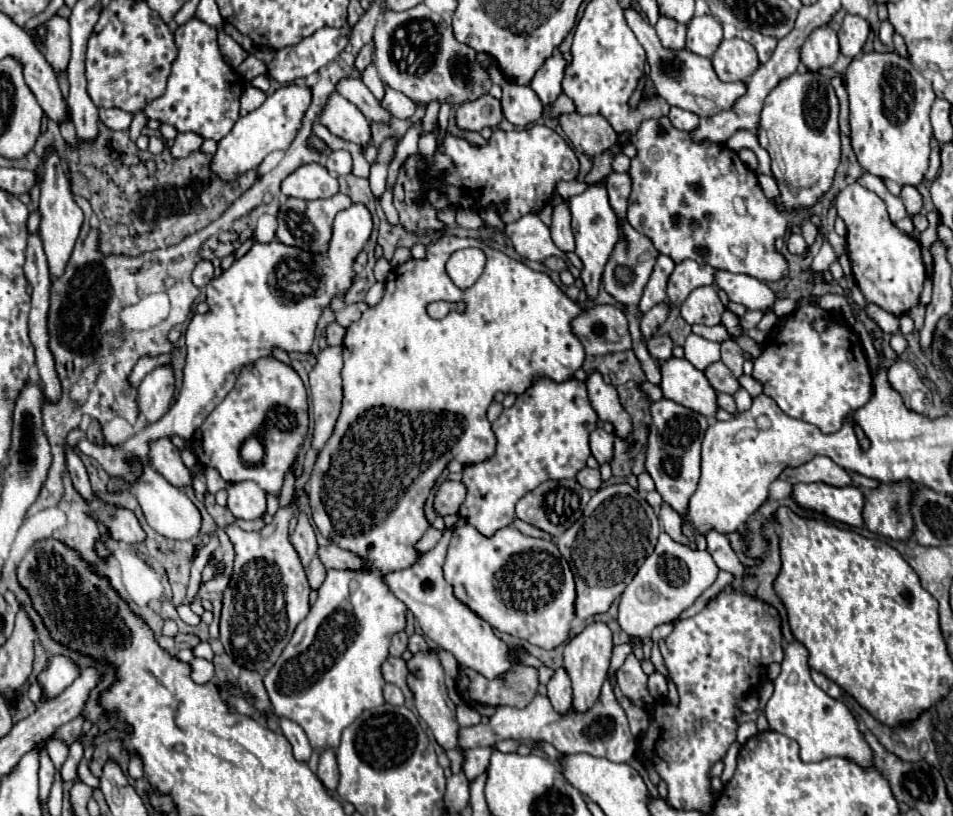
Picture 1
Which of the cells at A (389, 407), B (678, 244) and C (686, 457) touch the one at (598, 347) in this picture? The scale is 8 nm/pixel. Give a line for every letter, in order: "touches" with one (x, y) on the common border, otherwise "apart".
A: touches (574, 333)
B: apart
C: apart

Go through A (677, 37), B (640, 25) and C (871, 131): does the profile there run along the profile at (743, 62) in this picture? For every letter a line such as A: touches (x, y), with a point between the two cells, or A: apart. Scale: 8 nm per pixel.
A: apart
B: touches (720, 78)
C: apart

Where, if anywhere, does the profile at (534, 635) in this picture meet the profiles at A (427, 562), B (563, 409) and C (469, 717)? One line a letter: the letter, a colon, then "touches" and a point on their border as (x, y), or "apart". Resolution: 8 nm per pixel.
A: touches (452, 586)
B: touches (483, 532)
C: apart

